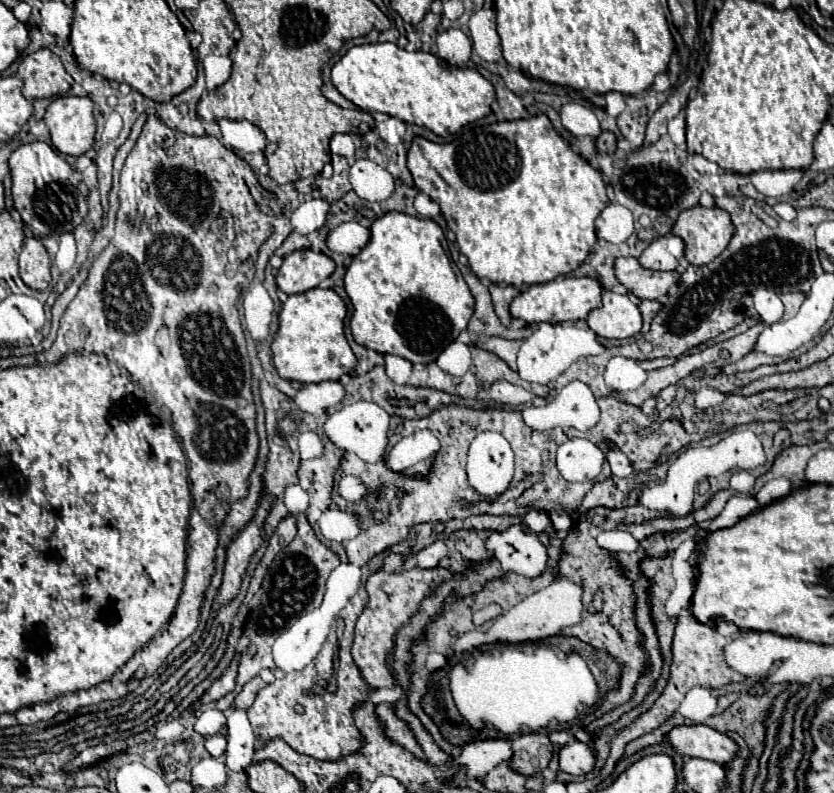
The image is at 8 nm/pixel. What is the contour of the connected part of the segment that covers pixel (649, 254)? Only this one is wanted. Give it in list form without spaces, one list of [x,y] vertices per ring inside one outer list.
[[[670,233],[654,239],[640,255],[640,263],[652,271],[670,271],[676,269],[682,257],[684,257],[684,241],[678,235]]]

